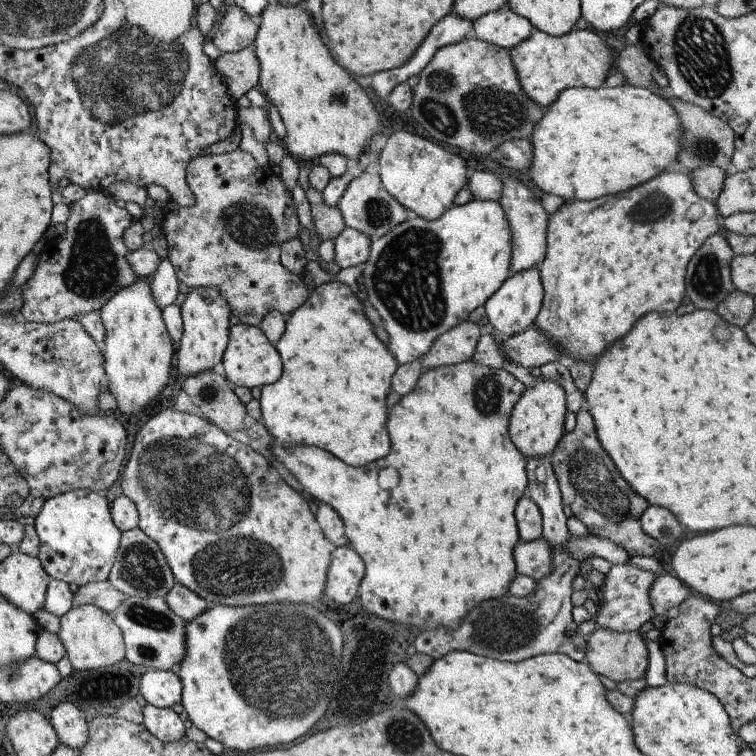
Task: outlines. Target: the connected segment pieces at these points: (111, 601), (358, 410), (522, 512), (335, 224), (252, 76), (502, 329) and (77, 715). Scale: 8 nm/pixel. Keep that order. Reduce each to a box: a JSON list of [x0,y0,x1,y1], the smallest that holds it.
[[73,581,126,614],[261,280,400,467],[514,496,543,542],[305,185,347,242],[216,46,259,100],[483,266,543,337],[51,702,89,752]]

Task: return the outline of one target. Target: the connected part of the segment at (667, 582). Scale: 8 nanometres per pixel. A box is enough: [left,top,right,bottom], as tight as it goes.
[650,572,691,615]

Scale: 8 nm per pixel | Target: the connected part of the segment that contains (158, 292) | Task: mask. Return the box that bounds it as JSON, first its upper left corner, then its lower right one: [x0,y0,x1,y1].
[151,259,183,308]

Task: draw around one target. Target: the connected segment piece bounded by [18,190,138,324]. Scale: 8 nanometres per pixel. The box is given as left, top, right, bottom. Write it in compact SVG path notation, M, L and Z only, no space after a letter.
M90 190L80 201L69 207L70 216L66 224L66 233L60 236L56 249L44 253L36 260L35 274L27 281L22 292L24 304L19 317L34 323L51 323L74 319L77 315L99 311L119 292L120 289L135 283L138 279L127 261L128 247L123 234L134 222L130 213L115 204L115 200L102 190Z

